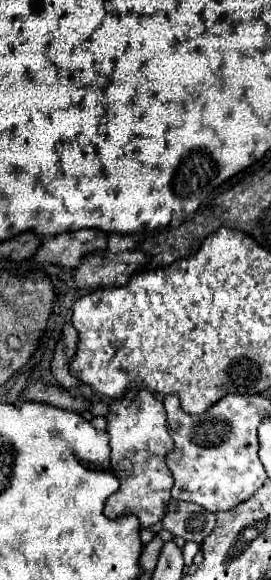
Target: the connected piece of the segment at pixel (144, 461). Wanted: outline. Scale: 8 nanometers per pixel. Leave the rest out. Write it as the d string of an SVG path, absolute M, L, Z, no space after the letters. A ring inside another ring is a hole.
M132 388L128 390L122 398L118 398L116 402L110 404L108 412L106 412L106 432L110 436L110 470L116 474L116 478L120 480L120 488L118 492L114 492L104 506L104 516L108 518L118 518L122 514L136 514L140 518L142 526L154 526L160 522L160 518L164 518L166 510L168 510L168 502L170 502L170 490L172 490L172 474L166 466L166 454L172 450L172 438L168 434L166 428L166 410L162 400L152 394L146 388Z

